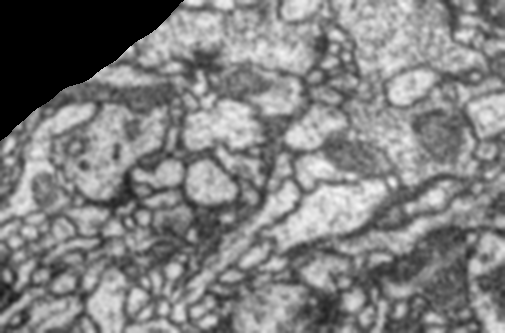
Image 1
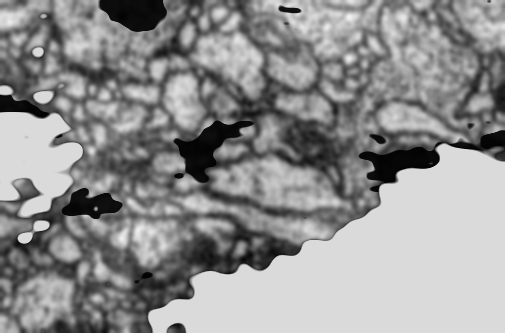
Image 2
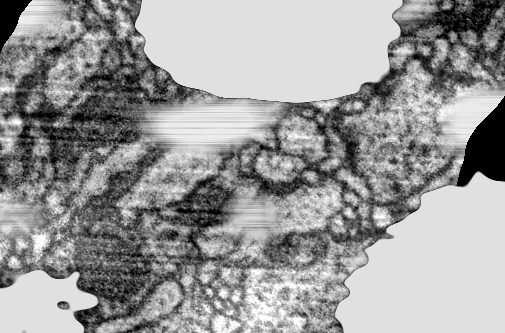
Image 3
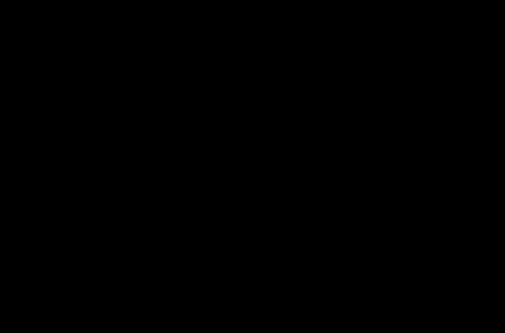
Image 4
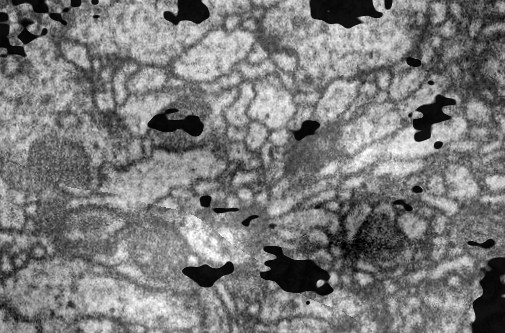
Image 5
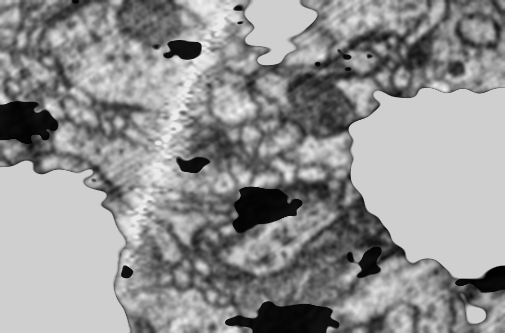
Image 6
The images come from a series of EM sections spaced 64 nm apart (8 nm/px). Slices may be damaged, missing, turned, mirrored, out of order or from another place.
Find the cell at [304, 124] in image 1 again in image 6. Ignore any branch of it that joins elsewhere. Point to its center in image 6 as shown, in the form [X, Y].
[367, 97]

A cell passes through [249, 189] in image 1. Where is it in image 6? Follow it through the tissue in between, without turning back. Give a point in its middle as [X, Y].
[251, 135]

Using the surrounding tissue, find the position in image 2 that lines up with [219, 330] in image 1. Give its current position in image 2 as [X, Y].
[113, 229]

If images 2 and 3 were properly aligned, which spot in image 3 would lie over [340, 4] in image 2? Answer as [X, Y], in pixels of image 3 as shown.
[287, 322]

